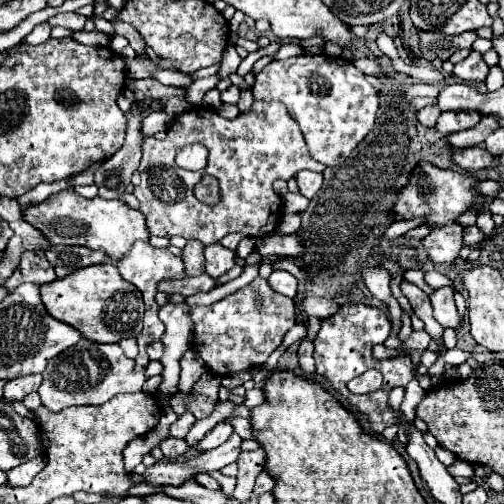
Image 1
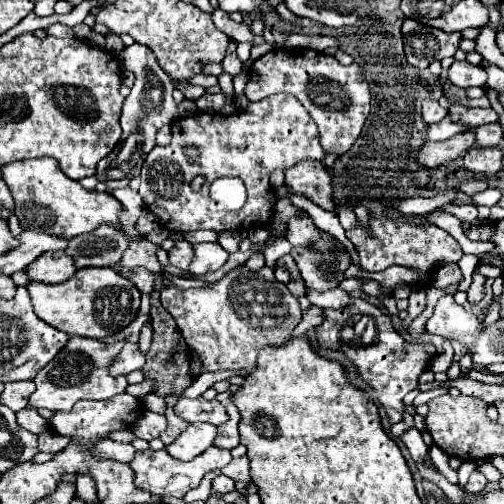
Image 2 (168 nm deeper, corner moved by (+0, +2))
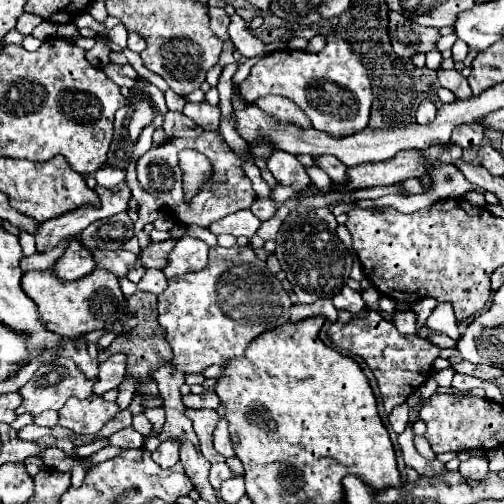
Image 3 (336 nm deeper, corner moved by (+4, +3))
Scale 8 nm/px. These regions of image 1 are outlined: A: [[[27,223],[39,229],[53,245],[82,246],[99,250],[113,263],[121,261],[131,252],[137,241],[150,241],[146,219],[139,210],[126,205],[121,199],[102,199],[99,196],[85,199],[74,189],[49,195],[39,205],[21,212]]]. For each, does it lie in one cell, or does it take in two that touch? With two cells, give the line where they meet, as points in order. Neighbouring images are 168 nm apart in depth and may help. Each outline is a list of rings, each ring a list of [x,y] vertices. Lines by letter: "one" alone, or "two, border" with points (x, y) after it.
A: one

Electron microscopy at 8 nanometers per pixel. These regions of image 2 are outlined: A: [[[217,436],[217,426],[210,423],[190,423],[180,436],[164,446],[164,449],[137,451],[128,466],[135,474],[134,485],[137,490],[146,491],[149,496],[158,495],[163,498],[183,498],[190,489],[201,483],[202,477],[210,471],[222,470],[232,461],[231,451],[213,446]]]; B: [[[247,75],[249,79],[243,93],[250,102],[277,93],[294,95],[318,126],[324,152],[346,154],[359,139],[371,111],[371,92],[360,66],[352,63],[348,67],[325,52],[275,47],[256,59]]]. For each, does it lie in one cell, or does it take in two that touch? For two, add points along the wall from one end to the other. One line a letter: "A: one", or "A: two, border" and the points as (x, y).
A: two, border (212, 446), (208, 446), (189, 460), (184, 461), (174, 458), (165, 450), (162, 450)
B: one

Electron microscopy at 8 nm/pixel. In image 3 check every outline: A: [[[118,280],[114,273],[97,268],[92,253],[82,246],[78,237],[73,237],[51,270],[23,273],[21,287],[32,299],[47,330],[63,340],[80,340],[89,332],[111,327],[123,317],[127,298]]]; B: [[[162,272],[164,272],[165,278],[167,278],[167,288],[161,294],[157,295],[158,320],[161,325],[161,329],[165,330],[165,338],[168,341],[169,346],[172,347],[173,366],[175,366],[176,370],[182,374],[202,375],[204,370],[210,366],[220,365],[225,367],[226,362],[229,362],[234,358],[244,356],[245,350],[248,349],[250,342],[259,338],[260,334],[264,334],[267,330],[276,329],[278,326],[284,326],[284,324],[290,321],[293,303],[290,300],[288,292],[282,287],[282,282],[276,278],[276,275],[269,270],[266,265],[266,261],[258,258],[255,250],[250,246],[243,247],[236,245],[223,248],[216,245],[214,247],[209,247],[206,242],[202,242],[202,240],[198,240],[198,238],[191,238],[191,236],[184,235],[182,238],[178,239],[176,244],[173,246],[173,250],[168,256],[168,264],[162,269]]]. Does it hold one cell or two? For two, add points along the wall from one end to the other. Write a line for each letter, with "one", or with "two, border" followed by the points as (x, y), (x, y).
A: two, border (95, 266), (91, 272), (75, 280), (62, 279), (51, 270)
B: two, border (210, 247), (207, 263), (202, 269), (192, 270), (167, 279)

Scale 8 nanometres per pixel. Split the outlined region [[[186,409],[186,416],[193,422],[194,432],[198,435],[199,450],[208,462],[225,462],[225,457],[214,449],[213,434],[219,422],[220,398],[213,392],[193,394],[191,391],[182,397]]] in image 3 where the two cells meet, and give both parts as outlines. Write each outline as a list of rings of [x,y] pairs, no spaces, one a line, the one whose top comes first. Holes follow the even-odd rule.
[[[191,391],[182,397],[185,409],[194,410],[216,410],[220,411],[220,398],[213,392],[203,392],[202,394],[193,394]]]
[[[186,409],[186,416],[192,420],[194,432],[198,435],[199,450],[201,450],[204,459],[208,460],[212,465],[214,463],[225,462],[225,457],[218,453],[212,445],[212,432],[216,429],[220,414],[221,412],[216,410]]]

